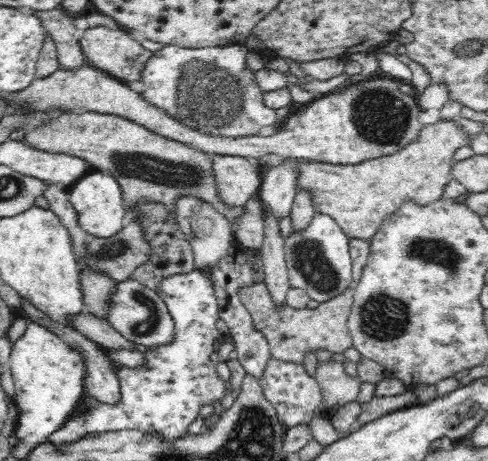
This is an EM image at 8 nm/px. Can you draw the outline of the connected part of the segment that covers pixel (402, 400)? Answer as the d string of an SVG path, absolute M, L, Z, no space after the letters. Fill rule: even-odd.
M409 388L403 392L403 394L395 394L395 396L385 396L381 398L374 396L368 402L360 404L361 412L359 412L357 420L353 422L353 430L368 422L377 420L386 414L409 407L417 398L412 388Z

